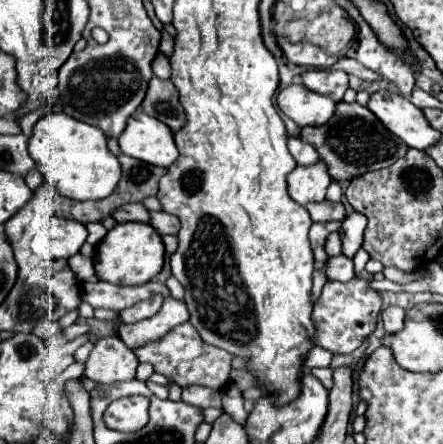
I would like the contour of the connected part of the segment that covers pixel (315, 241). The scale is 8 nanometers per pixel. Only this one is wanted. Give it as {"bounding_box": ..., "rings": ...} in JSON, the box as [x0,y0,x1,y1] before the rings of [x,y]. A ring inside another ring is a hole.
{"bounding_box":[310,222,340,260],"rings":[[[326,222],[326,224],[312,224],[310,228],[310,244],[312,244],[312,252],[314,252],[314,258],[316,260],[326,260],[328,254],[324,250],[324,244],[326,244],[326,238],[332,234],[332,232],[338,232],[340,230],[340,224],[338,222]]]}

